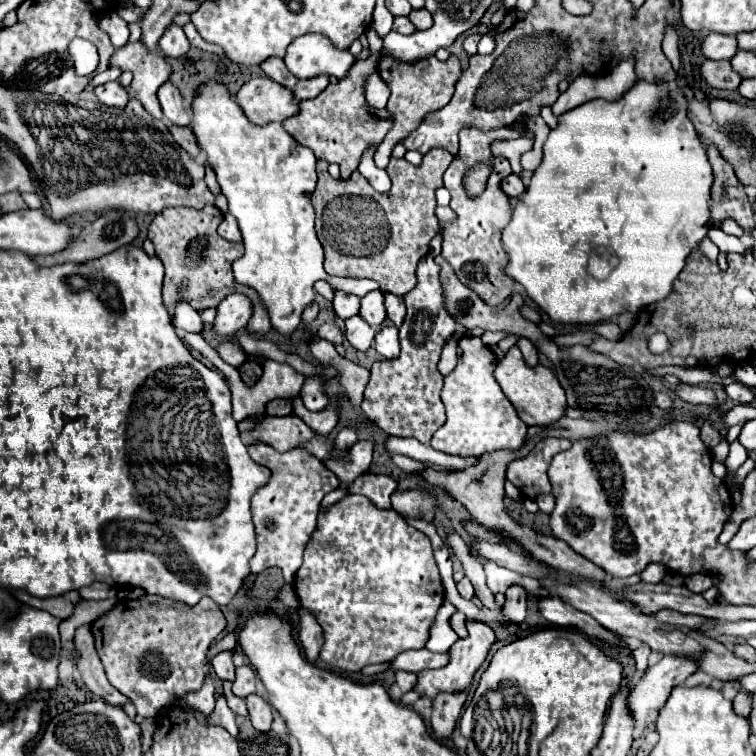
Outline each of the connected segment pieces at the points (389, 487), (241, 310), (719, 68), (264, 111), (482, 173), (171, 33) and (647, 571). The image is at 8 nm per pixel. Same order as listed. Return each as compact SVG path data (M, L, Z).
M364 472L352 482L350 494L364 494L380 508L390 508L390 492L394 492L394 488L396 482L392 478L374 472Z
M242 294L224 298L216 308L216 320L212 324L212 332L218 336L234 336L238 330L246 326L250 320L250 300Z
M704 60L700 66L700 74L712 88L724 88L724 90L736 90L742 82L742 78L732 70L728 60Z
M268 76L250 78L238 90L236 100L254 124L268 124L272 120L282 122L286 116L294 116L298 112L298 102L292 92Z
M474 168L470 170L470 174L466 176L466 188L468 188L468 194L480 194L484 190L484 184L486 184L486 168Z
M172 24L166 34L160 38L160 48L164 50L164 54L168 58L178 58L178 56L184 56L190 48L190 42L186 38L186 34L182 32L180 26Z
M648 564L644 568L644 572L640 572L640 582L646 584L658 584L666 574L666 566L664 564Z

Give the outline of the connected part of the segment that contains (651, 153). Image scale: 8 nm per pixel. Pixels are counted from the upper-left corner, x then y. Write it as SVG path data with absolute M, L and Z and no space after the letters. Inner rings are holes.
M638 80L620 100L606 102L606 100L590 100L562 116L558 116L558 126L550 130L548 140L544 142L544 158L540 168L534 172L530 186L522 194L522 204L516 204L514 216L510 224L502 232L502 244L508 256L506 266L502 268L508 278L522 284L526 294L550 316L556 324L574 324L574 326L594 326L598 322L612 320L614 316L620 316L622 312L638 312L658 300L664 300L668 292L672 290L672 280L680 274L684 268L686 256L694 252L698 242L708 234L708 208L710 208L710 186L712 186L712 168L706 158L706 152L702 148L702 142L692 126L692 122L686 116L688 102L680 94L680 90L668 90L666 84L648 84L644 80ZM600 246L608 246L608 252L612 258L616 258L616 268L608 274L608 278L598 280L592 274L588 274L588 262L594 250Z

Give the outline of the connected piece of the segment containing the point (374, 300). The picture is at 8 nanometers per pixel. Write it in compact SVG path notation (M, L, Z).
M372 290L360 300L360 316L372 326L382 324L382 320L386 318L386 310L384 310L384 296L380 290Z

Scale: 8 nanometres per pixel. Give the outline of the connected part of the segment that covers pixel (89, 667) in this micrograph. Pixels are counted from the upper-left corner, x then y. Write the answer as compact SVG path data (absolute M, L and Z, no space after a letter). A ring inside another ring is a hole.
M82 626L76 632L76 646L80 650L80 658L78 658L78 670L86 682L86 686L90 688L92 694L100 696L102 700L106 700L108 704L114 706L124 706L130 700L118 692L106 678L106 672L100 664L100 658L96 656L96 648L94 648L94 638L90 632L90 626Z

